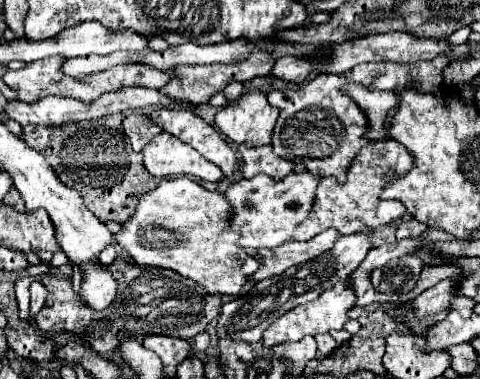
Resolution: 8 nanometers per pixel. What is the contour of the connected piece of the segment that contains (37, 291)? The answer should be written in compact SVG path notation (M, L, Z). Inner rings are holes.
M35 280L31 286L29 286L29 292L31 292L31 314L29 316L37 316L37 312L43 308L45 304L45 296L47 296L47 290L45 286Z

